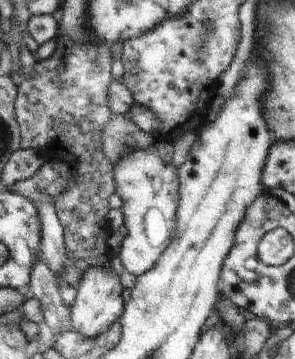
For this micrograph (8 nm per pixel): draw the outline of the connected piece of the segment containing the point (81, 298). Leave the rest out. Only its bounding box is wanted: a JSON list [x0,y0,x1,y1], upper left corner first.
[70,264,124,339]

